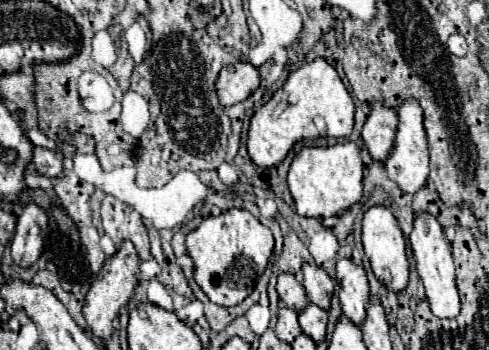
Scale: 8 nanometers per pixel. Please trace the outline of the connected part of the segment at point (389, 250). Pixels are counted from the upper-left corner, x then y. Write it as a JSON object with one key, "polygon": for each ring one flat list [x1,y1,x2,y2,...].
{"polygon":[[373,205,365,211,365,217,363,217,363,247,365,247,365,255,371,261,371,269,373,269,375,277,381,283,385,283,387,287,391,287,393,291,401,291,407,285,409,261,407,261,407,255,405,255,405,237,401,233,401,227,387,207]]}

